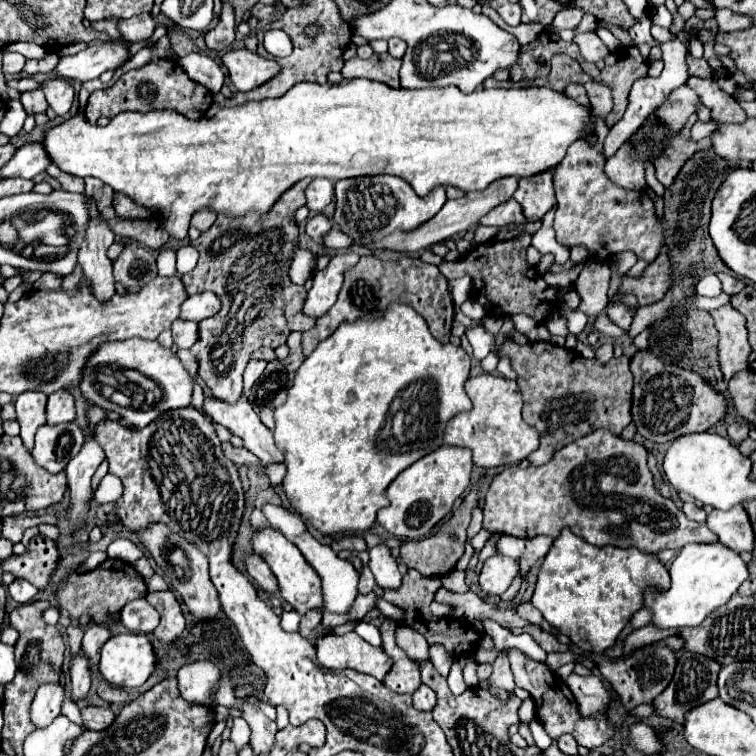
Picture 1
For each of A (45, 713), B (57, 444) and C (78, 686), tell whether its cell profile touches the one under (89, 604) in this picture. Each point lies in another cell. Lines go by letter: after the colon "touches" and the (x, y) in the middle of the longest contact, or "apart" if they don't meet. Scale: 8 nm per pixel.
A: apart
B: apart
C: apart

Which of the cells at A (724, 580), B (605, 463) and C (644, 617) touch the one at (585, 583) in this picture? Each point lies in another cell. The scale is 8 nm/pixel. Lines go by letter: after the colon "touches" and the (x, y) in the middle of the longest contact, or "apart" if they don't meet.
A: touches (657, 588)
B: touches (605, 545)
C: touches (634, 613)

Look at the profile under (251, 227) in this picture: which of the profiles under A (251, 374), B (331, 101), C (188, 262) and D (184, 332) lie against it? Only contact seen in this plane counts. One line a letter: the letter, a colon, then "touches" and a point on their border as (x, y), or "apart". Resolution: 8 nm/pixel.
A: touches (243, 375)
B: touches (272, 204)
C: touches (196, 262)
D: touches (197, 335)

